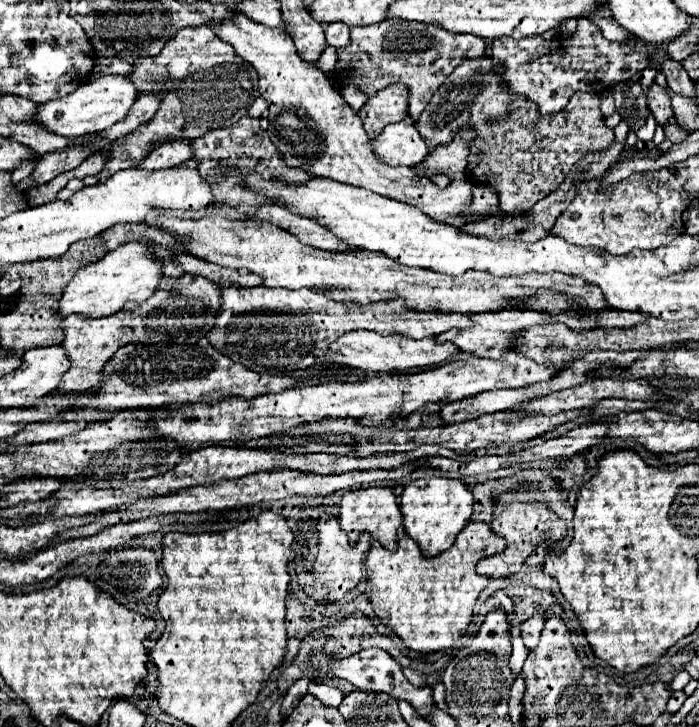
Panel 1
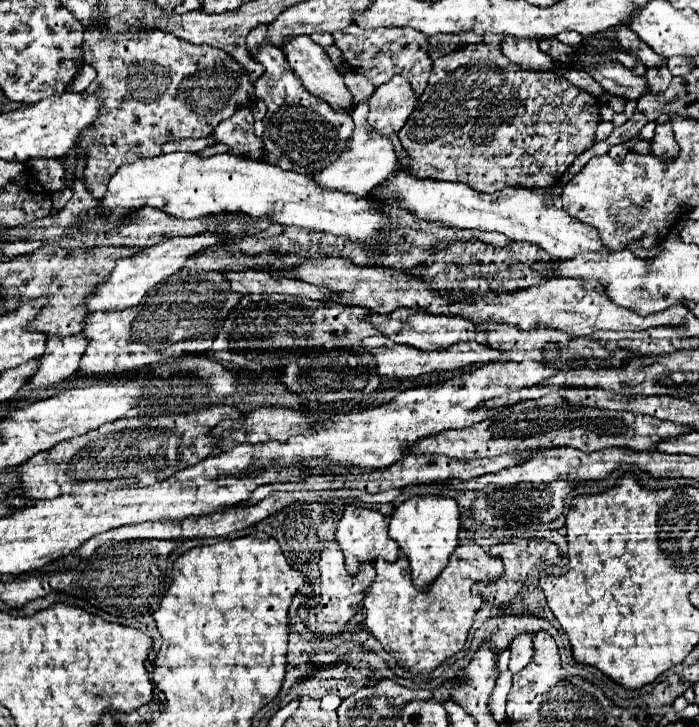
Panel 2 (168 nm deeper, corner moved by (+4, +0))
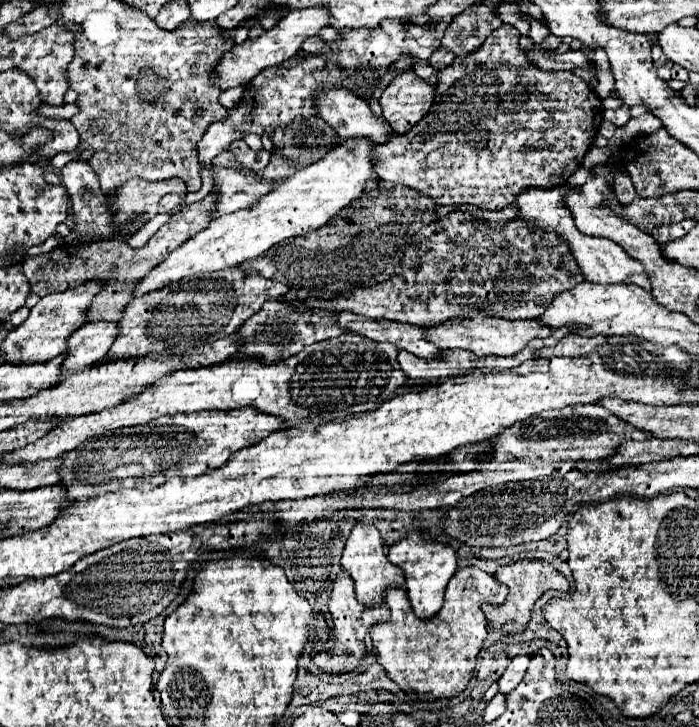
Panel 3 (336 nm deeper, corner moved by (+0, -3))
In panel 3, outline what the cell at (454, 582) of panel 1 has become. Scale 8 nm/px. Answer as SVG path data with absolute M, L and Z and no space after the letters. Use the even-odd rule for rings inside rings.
M463 567L453 575L445 593L443 609L429 621L415 617L405 589L389 591L389 595L385 595L385 603L391 611L391 621L371 627L373 647L387 677L405 693L413 691L425 695L415 697L417 701L459 697L473 679L475 659L487 637L487 623L481 605L489 603L497 607L503 605L505 597L507 587L475 567Z

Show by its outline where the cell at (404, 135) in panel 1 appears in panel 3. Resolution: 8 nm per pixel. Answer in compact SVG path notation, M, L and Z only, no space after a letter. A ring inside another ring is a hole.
M347 139L317 163L297 171L289 179L279 181L277 187L267 195L263 195L255 205L213 219L205 231L199 231L193 239L177 247L161 265L157 265L137 285L133 297L141 297L149 291L163 289L165 285L181 281L185 277L237 267L243 261L251 261L263 255L273 245L285 239L299 237L323 227L343 207L361 197L363 183L375 177L371 149L373 143L369 143L367 139L351 139L351 141Z

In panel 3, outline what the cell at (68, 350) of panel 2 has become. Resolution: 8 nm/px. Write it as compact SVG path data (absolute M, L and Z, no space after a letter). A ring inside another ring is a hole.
M115 321L85 323L85 327L77 329L75 335L69 339L67 359L63 361L61 371L77 373L99 363L107 355L117 337L119 337L119 325Z

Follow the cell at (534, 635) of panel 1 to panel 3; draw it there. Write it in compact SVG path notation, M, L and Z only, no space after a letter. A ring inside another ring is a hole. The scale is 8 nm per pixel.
M521 655L519 657L513 657L511 663L509 663L509 667L507 667L507 671L499 679L499 693L505 695L511 689L515 689L521 683L527 667L529 667L529 657L521 657Z

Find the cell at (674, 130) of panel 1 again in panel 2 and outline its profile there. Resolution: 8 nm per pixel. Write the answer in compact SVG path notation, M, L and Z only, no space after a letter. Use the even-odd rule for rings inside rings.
M671 122L657 124L655 136L653 136L653 154L663 158L663 160L673 160L677 156L677 152L679 152L679 146L673 138Z

